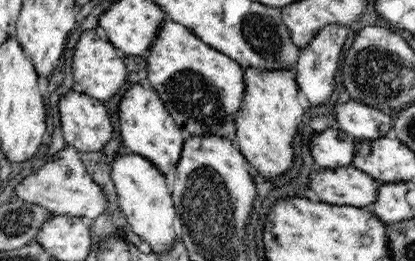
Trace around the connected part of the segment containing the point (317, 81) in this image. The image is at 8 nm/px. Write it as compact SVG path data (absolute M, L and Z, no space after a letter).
M325 26L317 35L300 50L296 61L295 80L299 89L303 91L311 107L325 105L337 87L337 73L340 72L340 63L343 57L343 42L347 39L349 30L343 26Z

